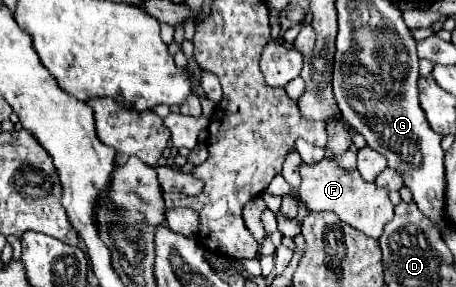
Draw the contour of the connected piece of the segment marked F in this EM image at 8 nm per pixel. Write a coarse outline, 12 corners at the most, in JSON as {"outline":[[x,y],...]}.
{"outline":[[330,159],[300,167],[308,211],[336,213],[378,239],[394,217],[386,189]]}

